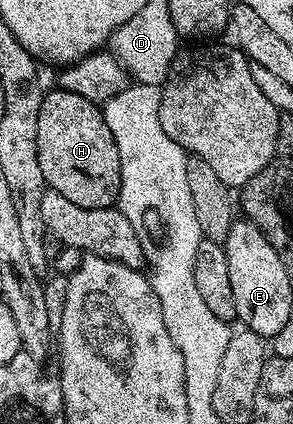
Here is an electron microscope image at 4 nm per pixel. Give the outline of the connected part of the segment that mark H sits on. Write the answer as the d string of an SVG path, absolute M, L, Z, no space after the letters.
M56 87L48 91L41 102L41 114L37 114L37 162L41 162L41 174L44 185L50 191L62 194L64 198L69 198L69 202L77 202L77 206L86 208L113 208L119 203L119 191L121 190L121 158L117 154L117 142L113 142L113 134L103 117L102 107L94 104L79 94L69 93L65 89Z

